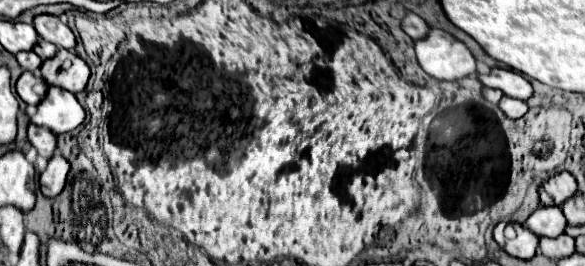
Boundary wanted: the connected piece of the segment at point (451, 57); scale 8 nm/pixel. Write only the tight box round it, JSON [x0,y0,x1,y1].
[416,29,476,81]

